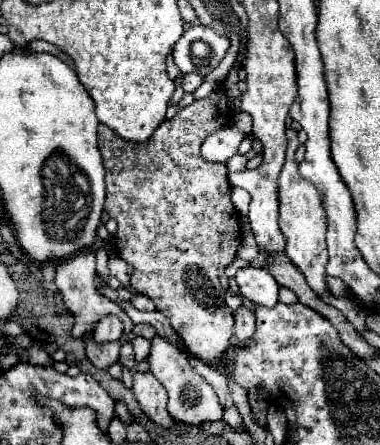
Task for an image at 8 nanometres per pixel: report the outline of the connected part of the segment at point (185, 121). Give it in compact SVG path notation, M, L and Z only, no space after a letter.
M219 86L213 94L203 100L195 100L191 106L181 108L171 120L165 120L153 136L143 142L127 142L111 132L105 124L99 124L99 150L107 170L107 198L105 210L119 224L115 234L119 256L133 266L131 286L137 294L151 298L159 312L163 312L173 330L181 336L187 350L201 362L219 368L221 356L229 348L233 336L233 312L225 304L227 278L223 270L235 260L237 246L241 244L241 220L231 204L231 186L227 180L225 164L207 162L199 148L203 140L227 126L233 118L233 108Z

